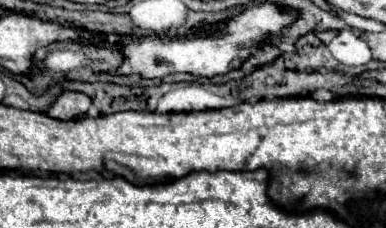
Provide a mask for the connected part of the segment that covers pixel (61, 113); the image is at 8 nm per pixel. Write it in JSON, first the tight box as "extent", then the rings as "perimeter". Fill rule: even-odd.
{"extent":[49,92,91,120],"perimeter":[[[65,92],[57,98],[57,102],[49,108],[49,116],[57,120],[73,120],[87,114],[91,108],[91,98],[79,92]]]}

